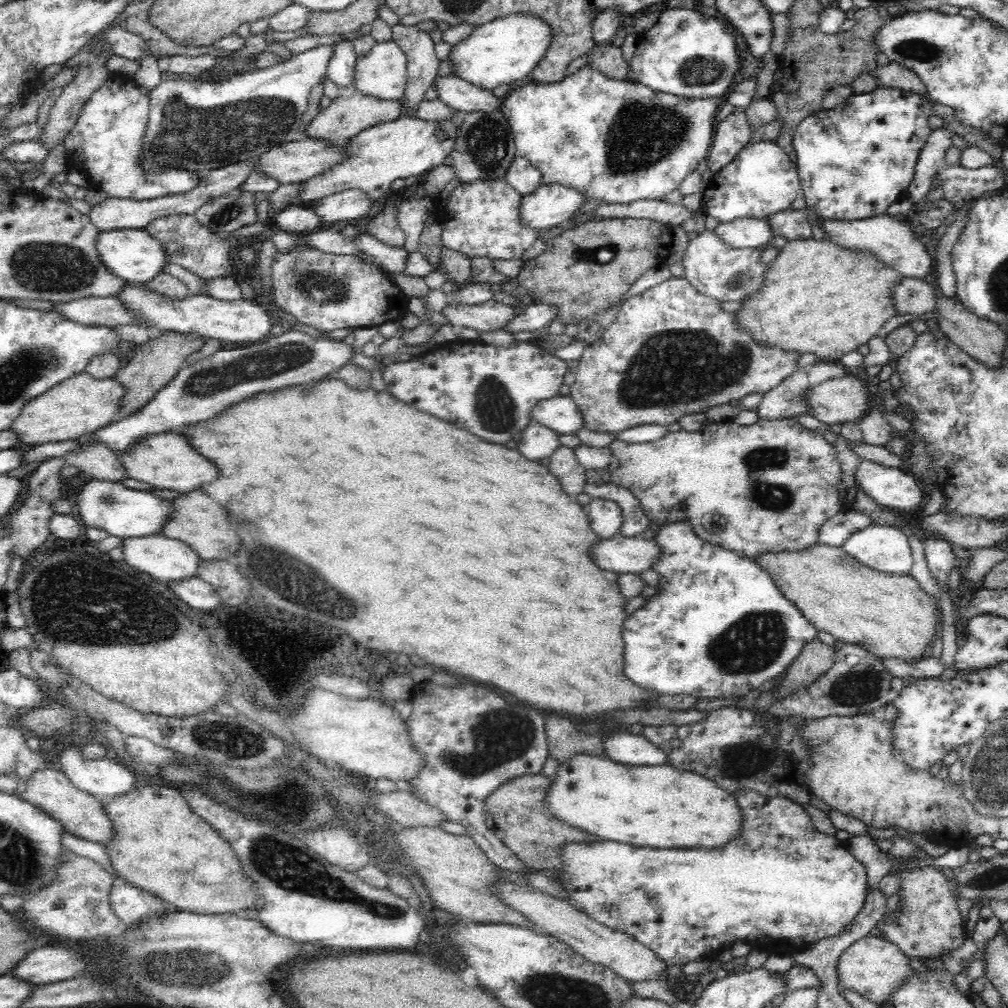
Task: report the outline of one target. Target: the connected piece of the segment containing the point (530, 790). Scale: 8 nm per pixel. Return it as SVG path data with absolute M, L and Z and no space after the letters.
M541 773L525 774L506 781L497 790L490 793L484 804L484 823L494 836L509 848L513 855L528 869L560 869L560 850L566 844L601 841L593 834L570 826L564 819L558 819L550 813L546 805L546 792L552 780Z

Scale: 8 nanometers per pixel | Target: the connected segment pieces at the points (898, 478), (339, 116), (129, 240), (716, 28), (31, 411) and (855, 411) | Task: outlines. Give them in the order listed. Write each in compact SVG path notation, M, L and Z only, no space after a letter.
M862 461L856 469L855 484L858 492L863 492L870 500L889 510L901 508L902 510L914 510L924 498L924 489L913 475L904 470L882 466L874 462Z
M356 91L348 98L338 97L327 108L320 110L305 130L305 138L323 142L344 144L350 137L378 123L394 121L400 116L400 104L393 99L378 99Z
M142 229L109 230L98 232L96 251L100 261L118 278L136 285L148 282L164 269L166 251L164 245L154 239L148 231Z
M671 8L658 12L654 24L636 37L634 57L630 61L629 70L634 80L649 86L650 90L688 99L724 95L736 68L740 66L736 55L736 40L730 32L726 32L724 24L718 24L712 18L702 18L698 12L686 8Z
M86 373L73 374L53 389L26 403L17 420L8 430L17 436L17 442L41 445L47 442L68 442L94 433L119 417L121 398L127 388L114 378L94 379Z
M845 376L808 388L804 401L808 407L805 415L820 421L822 427L840 422L858 424L869 412L864 382Z

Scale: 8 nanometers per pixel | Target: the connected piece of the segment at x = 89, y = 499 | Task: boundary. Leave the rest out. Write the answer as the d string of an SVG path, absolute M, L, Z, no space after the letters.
M96 478L82 484L80 490L74 495L76 508L78 508L77 520L83 528L98 528L104 530L109 536L148 537L158 534L171 520L174 512L174 503L151 495L148 491L130 489L120 483Z

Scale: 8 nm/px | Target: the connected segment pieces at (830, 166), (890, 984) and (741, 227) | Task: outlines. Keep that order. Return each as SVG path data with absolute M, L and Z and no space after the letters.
M877 86L870 92L853 94L834 109L821 109L804 118L794 131L792 143L796 154L794 166L805 204L830 220L861 221L886 215L889 206L906 198L918 156L932 134L928 123L932 115L932 103L922 95L896 87Z
M867 935L849 944L836 959L835 973L839 986L858 992L871 1003L888 1001L892 992L896 992L902 982L912 974L908 959L894 943L885 939Z
M738 218L734 222L717 224L713 233L730 248L765 248L772 240L768 219Z

